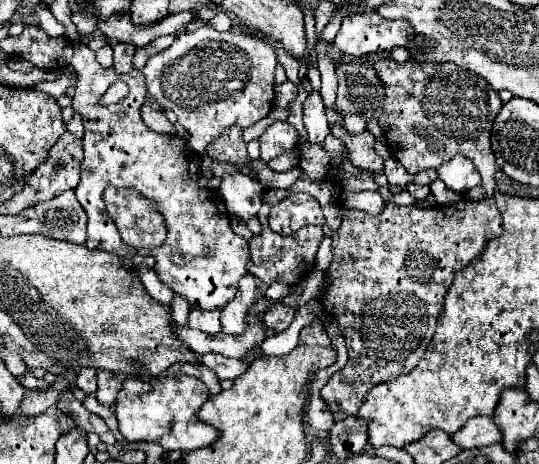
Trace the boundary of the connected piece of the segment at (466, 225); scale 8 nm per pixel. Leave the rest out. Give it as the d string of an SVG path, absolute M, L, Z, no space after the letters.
M307 193L285 197L269 213L269 227L281 235L291 235L306 225L320 226L325 236L333 238L333 261L327 269L329 287L323 293L321 303L325 311L337 319L349 351L349 363L341 371L331 375L327 385L321 389L321 397L331 411L355 415L359 411L359 405L363 405L363 401L367 399L369 389L399 375L411 373L411 369L415 369L417 363L423 359L435 335L437 319L443 311L445 295L455 275L483 251L489 239L501 235L503 217L493 199L485 199L479 203L467 201L465 207L461 199L453 205L433 205L429 209L421 209L417 205L401 207L387 201L379 215L349 209L339 231L335 233L326 225L319 203Z

